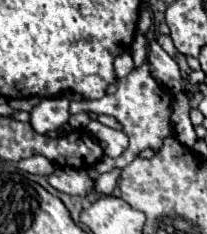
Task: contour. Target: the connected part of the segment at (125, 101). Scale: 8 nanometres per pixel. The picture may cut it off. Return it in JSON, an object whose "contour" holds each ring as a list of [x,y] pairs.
{"contour":[[[144,62],[140,68],[132,70],[128,76],[118,80],[118,90],[112,96],[104,96],[100,100],[88,100],[86,106],[90,112],[94,114],[108,114],[114,116],[120,124],[122,130],[126,132],[126,136],[130,138],[130,146],[126,148],[126,152],[118,158],[110,158],[104,155],[102,159],[96,164],[96,169],[100,174],[109,172],[112,168],[126,167],[142,150],[146,148],[154,148],[158,150],[162,146],[162,140],[166,136],[172,134],[172,122],[170,122],[170,112],[172,112],[172,94],[160,86],[152,74],[148,64]]]}

